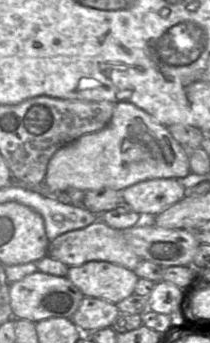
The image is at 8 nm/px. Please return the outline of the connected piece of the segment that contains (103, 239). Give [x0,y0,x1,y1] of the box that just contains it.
[48,220,140,271]

